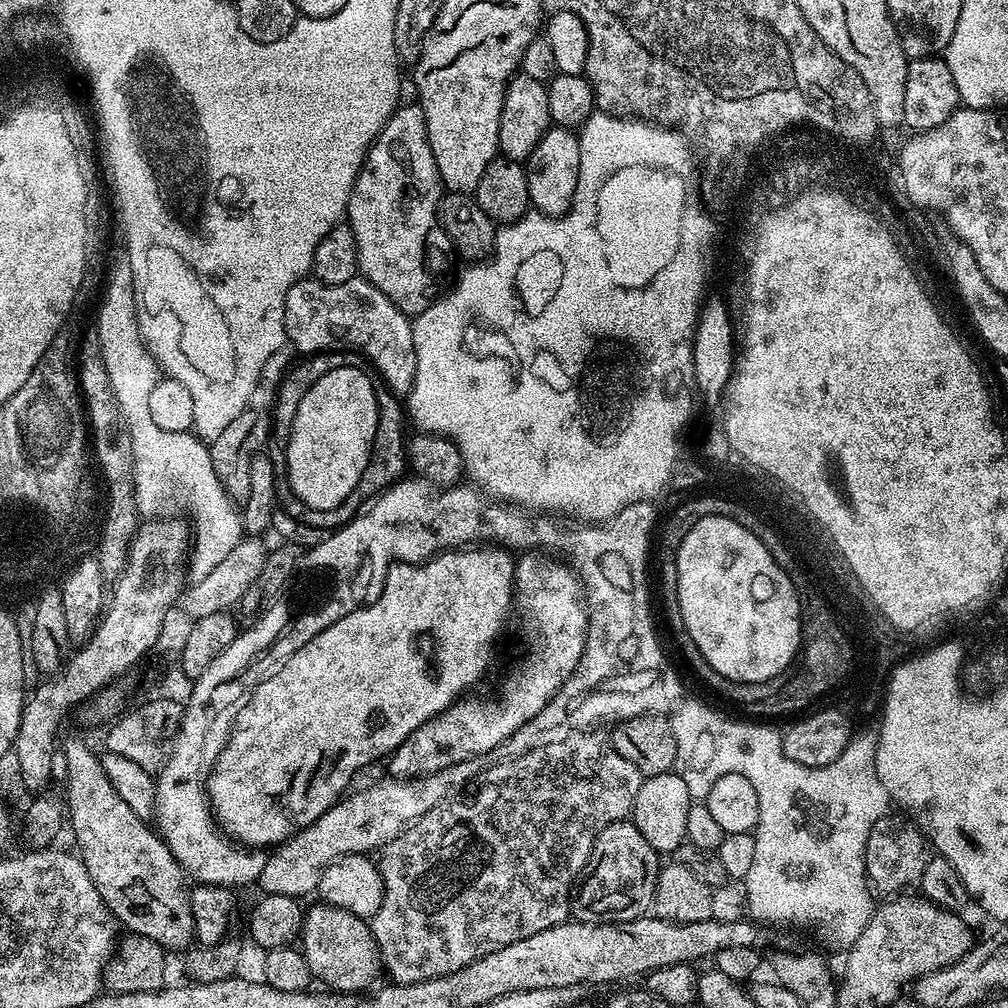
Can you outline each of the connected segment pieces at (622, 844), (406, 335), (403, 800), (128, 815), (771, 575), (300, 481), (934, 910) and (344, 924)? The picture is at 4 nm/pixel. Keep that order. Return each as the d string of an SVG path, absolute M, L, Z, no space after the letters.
M625 818L610 822L610 826L606 826L598 834L588 859L588 865L584 867L582 879L578 884L578 895L574 900L575 915L580 915L581 921L602 924L630 922L645 915L649 911L652 894L656 888L658 875L656 860L658 860L658 854L650 846L650 842L646 842L646 838L642 838L638 826L632 823L631 819Z
M355 276L348 279L346 282L342 282L338 285L327 285L319 282L315 278L305 278L300 280L294 286L287 291L286 296L286 306L284 307L284 330L285 337L290 344L294 344L295 348L302 351L302 354L308 354L304 352L326 352L341 346L351 348L350 346L354 345L358 349L362 350L374 364L375 368L378 370L379 374L382 376L381 380L393 393L397 396L406 396L412 390L414 382L414 374L417 373L417 354L414 351L414 342L413 342L413 330L411 319L405 315L404 312L398 310L396 306L377 287L374 287L372 283L368 280L365 280L364 277Z
M482 758L477 763L465 760L463 767L454 763L436 775L411 779L409 782L392 778L388 780L389 784L372 784L361 792L353 791L345 795L337 800L333 808L326 810L326 814L319 816L310 826L301 828L296 835L288 837L273 851L276 852L273 856L269 855L265 859L258 879L259 891L270 896L282 894L305 898L311 892L313 895L320 887L324 869L339 856L372 854L383 849L413 820L426 814L435 804L449 799L459 788L471 785L475 772L479 772L482 767L485 767Z
M68 736L65 740L63 737L62 749L69 770L66 812L70 817L70 830L72 826L78 855L104 899L105 908L121 925L128 927L129 933L150 938L165 950L187 949L196 931L190 888L184 885L184 869L167 843L122 802L118 790L110 786L106 770L102 770L100 756L92 753L91 746L82 737Z
M721 514L702 517L689 532L684 540L679 541L676 549L677 564L677 601L680 604L679 619L684 619L684 628L688 631L688 636L692 639L691 647L700 652L705 662L709 664L720 675L728 679L736 680L738 683L766 683L775 681L776 676L780 676L788 667L793 667L798 653L795 647L796 641L800 639L801 609L799 598L796 596L796 590L792 584L791 578L780 568L778 562L771 556L770 550L747 528L744 522L738 519L732 519Z
M332 366L324 372L304 392L304 397L294 405L294 426L288 435L288 443L283 449L284 460L288 463L288 484L292 492L301 500L304 508L330 510L338 507L358 486L362 470L366 470L372 453L374 434L378 426L377 385L360 368L353 366Z
M900 894L895 898L883 901L884 905L873 911L866 930L849 945L849 952L844 962L842 978L839 977L838 985L842 987L842 1002L858 1002L868 998L880 998L881 1006L888 1006L900 994L903 986L907 987L915 983L927 973L935 969L943 968L960 960L972 948L974 937L970 929L964 925L964 920L959 916L959 911L950 908L941 908L939 904L933 904L923 895L908 896L912 894Z
M316 902L312 909L304 912L304 926L298 937L299 947L302 949L306 962L310 966L313 977L324 984L329 984L329 989L340 994L360 994L364 988L379 973L382 968L380 949L376 946L376 939L372 937L369 921L363 916L355 916L333 904Z

